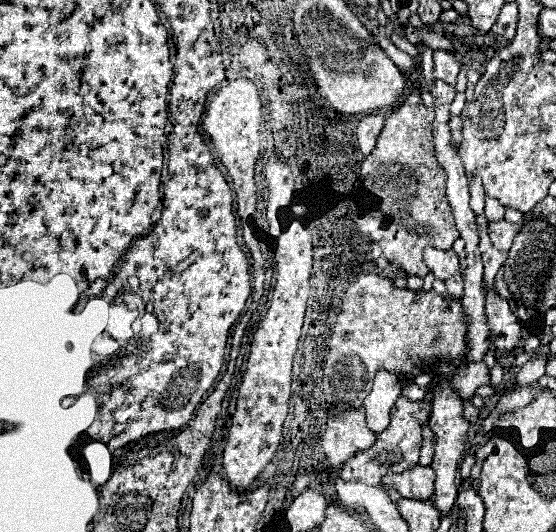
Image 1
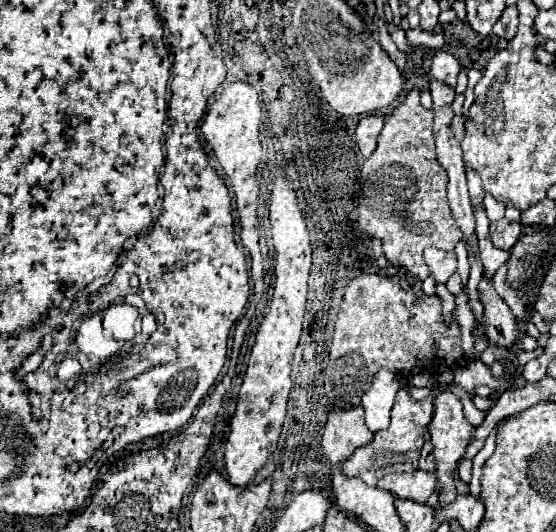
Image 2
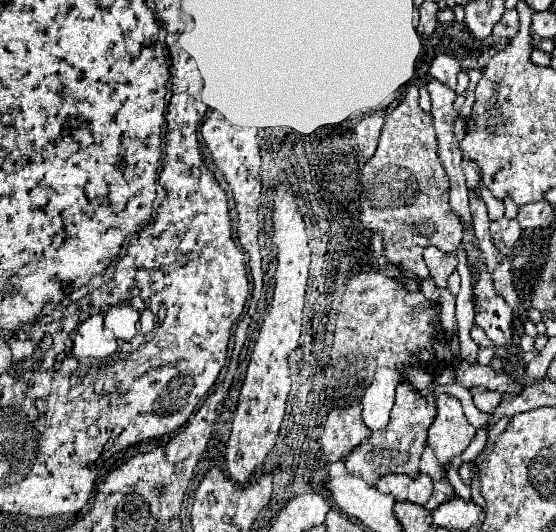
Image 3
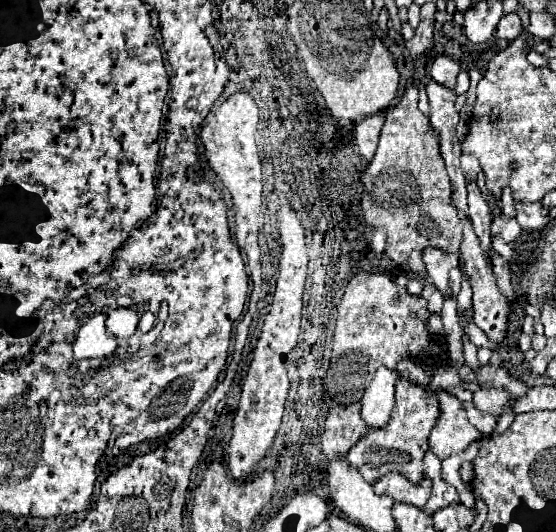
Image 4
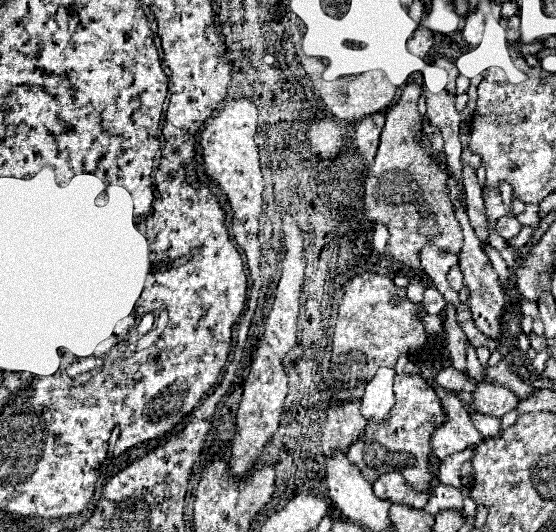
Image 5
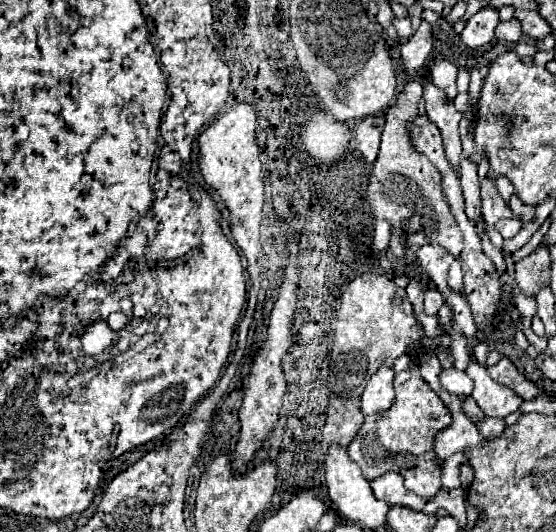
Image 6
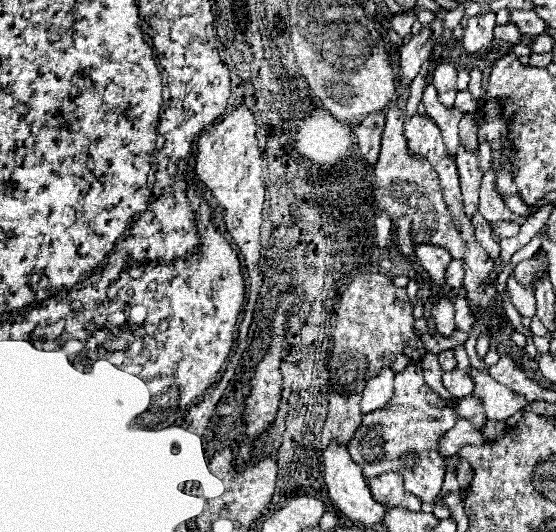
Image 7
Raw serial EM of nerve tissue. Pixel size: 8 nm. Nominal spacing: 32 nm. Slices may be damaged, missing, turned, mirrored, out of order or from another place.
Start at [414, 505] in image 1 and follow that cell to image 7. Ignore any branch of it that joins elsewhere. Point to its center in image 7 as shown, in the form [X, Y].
[410, 527]

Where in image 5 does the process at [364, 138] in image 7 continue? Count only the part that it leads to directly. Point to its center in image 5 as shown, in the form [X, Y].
[368, 131]

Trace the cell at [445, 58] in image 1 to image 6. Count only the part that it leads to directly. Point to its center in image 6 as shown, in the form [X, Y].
[444, 74]

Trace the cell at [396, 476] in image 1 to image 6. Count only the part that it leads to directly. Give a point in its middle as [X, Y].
[390, 488]

